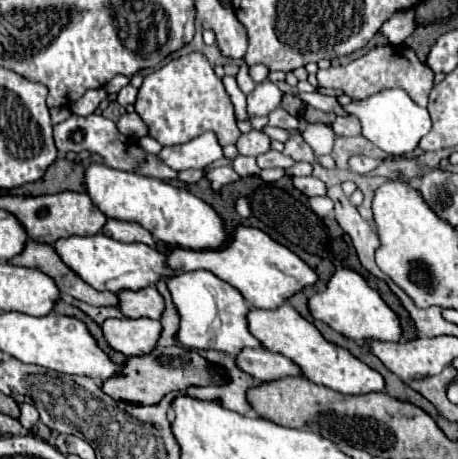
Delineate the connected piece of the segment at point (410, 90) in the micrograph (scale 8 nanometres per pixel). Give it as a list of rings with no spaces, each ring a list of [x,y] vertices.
[[[393,44],[391,46],[379,46],[379,48],[369,50],[365,56],[353,60],[347,66],[337,66],[337,68],[331,66],[327,70],[319,70],[317,80],[319,80],[319,86],[341,90],[353,102],[371,98],[373,94],[379,94],[379,92],[389,90],[389,88],[401,88],[411,96],[411,100],[415,104],[427,106],[427,98],[429,98],[429,92],[433,88],[433,72],[429,70],[429,66],[419,62],[415,52],[407,46],[403,46],[403,44],[399,44],[399,46],[393,46]]]

